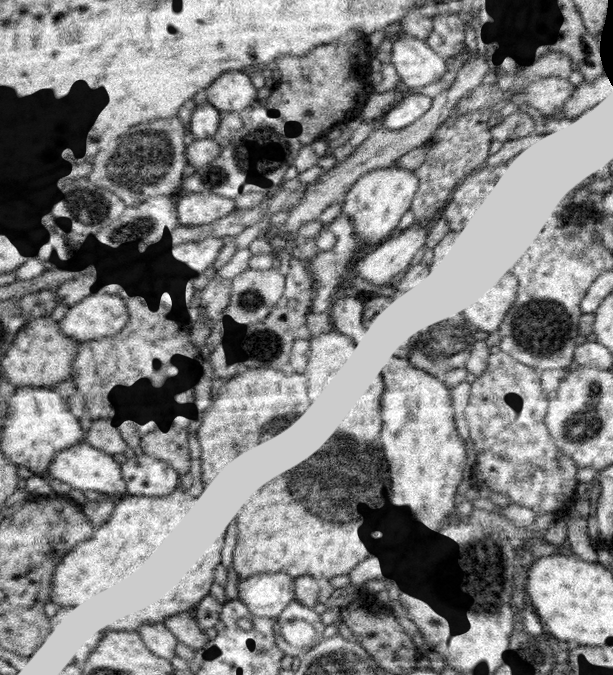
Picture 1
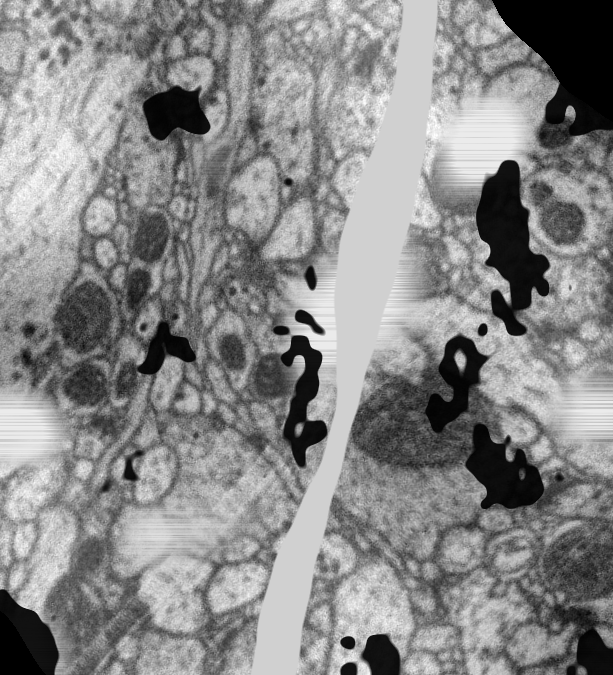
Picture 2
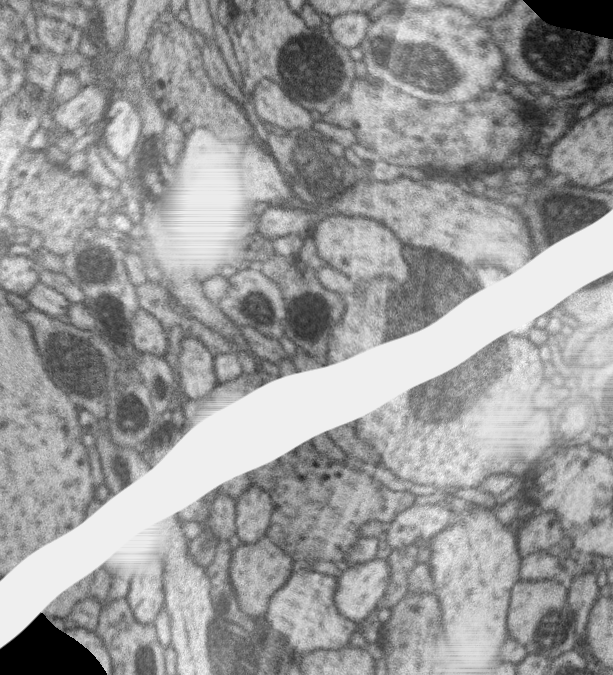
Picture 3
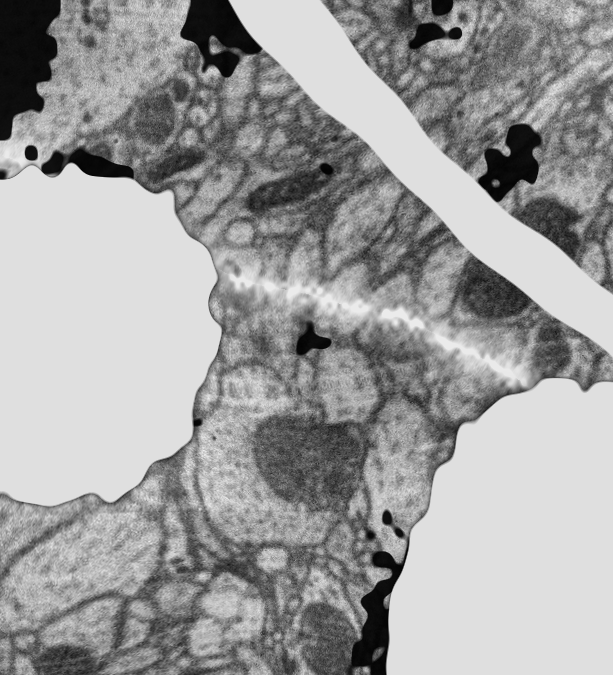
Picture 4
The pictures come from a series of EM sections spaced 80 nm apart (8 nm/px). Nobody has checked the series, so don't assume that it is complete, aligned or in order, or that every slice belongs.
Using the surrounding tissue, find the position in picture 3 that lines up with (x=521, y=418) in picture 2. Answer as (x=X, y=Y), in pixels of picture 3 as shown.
(x=488, y=262)

